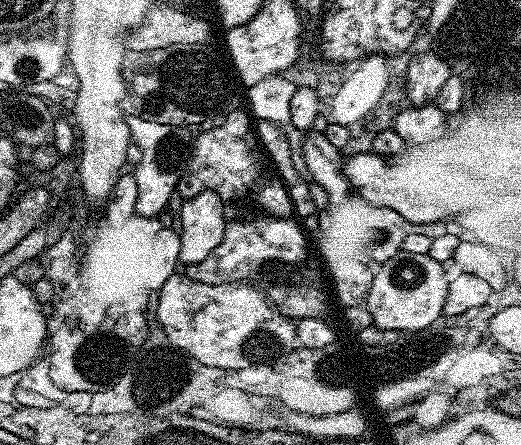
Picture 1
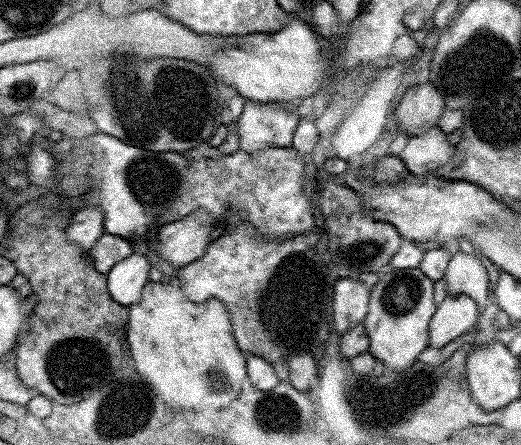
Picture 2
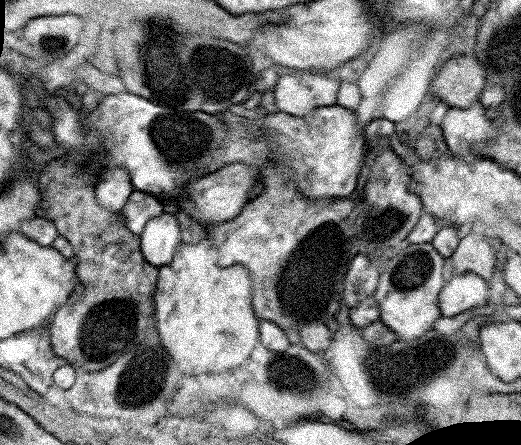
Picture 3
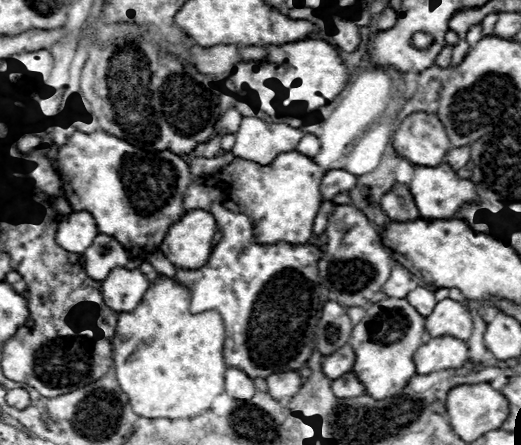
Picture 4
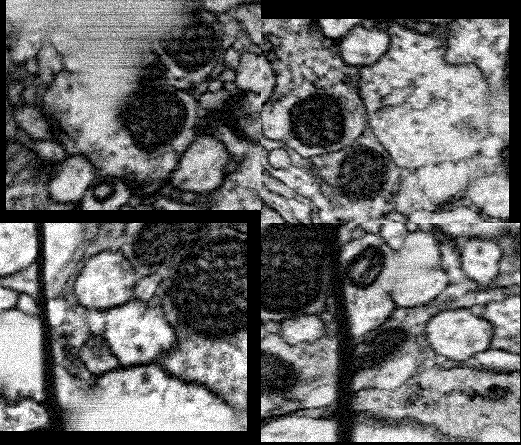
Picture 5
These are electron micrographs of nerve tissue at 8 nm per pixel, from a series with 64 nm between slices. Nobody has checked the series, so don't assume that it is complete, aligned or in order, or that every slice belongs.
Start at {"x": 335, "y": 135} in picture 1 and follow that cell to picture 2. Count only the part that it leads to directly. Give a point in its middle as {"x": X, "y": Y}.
{"x": 335, "y": 167}

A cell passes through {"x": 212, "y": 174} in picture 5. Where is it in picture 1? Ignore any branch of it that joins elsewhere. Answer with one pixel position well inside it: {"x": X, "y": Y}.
{"x": 203, "y": 222}

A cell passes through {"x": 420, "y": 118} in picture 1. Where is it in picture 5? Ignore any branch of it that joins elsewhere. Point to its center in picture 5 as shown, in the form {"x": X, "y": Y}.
{"x": 134, "y": 335}

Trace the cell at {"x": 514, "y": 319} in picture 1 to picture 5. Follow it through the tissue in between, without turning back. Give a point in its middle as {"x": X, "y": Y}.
{"x": 458, "y": 334}

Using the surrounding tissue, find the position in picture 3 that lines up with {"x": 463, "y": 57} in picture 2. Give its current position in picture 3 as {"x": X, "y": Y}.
{"x": 509, "y": 29}

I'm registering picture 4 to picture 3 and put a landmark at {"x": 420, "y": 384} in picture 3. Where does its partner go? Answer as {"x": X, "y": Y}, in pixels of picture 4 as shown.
{"x": 380, "y": 438}

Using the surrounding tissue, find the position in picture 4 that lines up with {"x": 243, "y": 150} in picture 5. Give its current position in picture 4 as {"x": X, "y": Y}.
{"x": 235, "y": 221}

